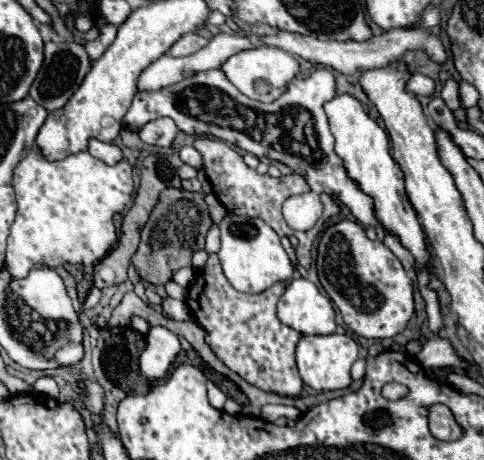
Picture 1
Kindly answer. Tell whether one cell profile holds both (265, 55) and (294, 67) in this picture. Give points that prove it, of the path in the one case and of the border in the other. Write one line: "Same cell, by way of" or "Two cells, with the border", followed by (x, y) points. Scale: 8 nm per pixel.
Same cell, by way of (280, 62)

